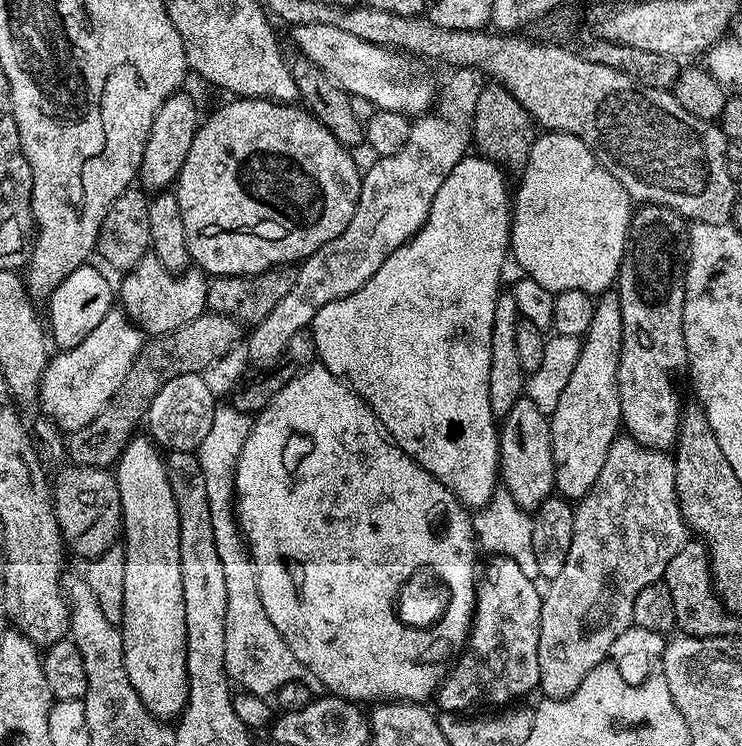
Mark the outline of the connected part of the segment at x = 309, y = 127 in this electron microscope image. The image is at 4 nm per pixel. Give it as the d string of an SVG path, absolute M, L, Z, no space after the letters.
M247 98L229 99L229 104L224 104L212 117L205 119L203 123L197 127L194 134L194 142L190 142L190 154L186 154L186 162L182 162L182 170L176 175L174 191L178 198L178 206L182 206L182 226L186 226L186 242L188 243L188 254L193 261L196 260L201 269L209 277L213 276L252 276L255 272L265 272L268 268L278 268L281 266L292 266L297 262L305 261L308 256L314 254L319 247L325 246L331 239L338 238L349 225L350 220L354 217L355 208L358 206L360 185L362 172L356 169L356 160L351 156L349 149L340 143L338 138L334 138L334 134L330 134L330 130L326 130L326 126L322 126L322 122L318 122L316 117L308 111L307 107L297 106L296 104L281 104L279 100L250 100Z

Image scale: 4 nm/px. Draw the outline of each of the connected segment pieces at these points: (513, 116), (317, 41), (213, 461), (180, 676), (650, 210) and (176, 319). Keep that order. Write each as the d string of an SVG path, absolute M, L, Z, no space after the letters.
M488 82L478 95L477 105L474 106L470 119L471 143L475 151L487 160L492 160L501 168L512 174L519 174L524 170L532 143L538 135L538 125L532 115L520 105L518 98L510 93L503 85Z
M297 24L295 27L291 29L292 32L292 40L296 43L296 52L301 56L305 56L310 62L314 62L314 66L318 66L322 70L326 70L326 74L330 74L330 78L334 83L339 84L341 88L344 89L345 92L348 93L349 96L358 95L363 98L366 98L367 101L372 102L373 106L376 110L394 110L398 114L402 114L403 116L409 118L417 118L423 116L425 113L429 111L433 106L432 99L434 101L438 96L438 88L437 85L432 85L432 80L427 76L426 73L422 72L420 69L415 68L414 65L408 62L409 57L407 55L401 54L399 51L393 50L391 48L383 48L380 44L371 44L370 42L366 42L362 38L358 38L355 34L350 34L346 30L342 30L336 24Z
M231 406L217 407L214 414L214 422L210 422L210 430L206 438L202 438L198 449L198 459L204 477L206 478L206 498L210 502L210 526L214 526L214 547L218 550L218 558L222 558L222 574L226 574L226 670L228 679L233 685L239 686L243 691L265 698L275 697L276 691L286 682L302 682L313 694L325 691L322 682L294 658L290 646L278 634L274 622L266 614L266 606L262 606L262 597L258 594L258 578L256 567L252 561L252 553L249 552L244 542L244 533L240 531L240 522L236 518L236 467L242 454L242 446L246 446L246 438L252 432L253 417L246 412L240 412Z
M137 434L128 441L114 465L114 475L120 495L122 547L126 558L124 623L119 625L126 674L130 674L130 686L134 686L138 698L142 698L142 706L160 720L172 722L183 712L188 701L186 602L182 598L178 502L174 502L165 457L147 435Z
M640 204L628 227L628 246L620 264L618 295L622 306L622 354L618 362L620 418L627 435L642 446L668 450L676 443L680 429L682 399L676 393L676 371L688 363L684 345L682 306L684 305L684 266L689 225L683 216L661 204Z
M151 254L144 256L138 262L138 266L134 266L130 269L129 272L123 273L122 279L124 280L121 284L118 284L118 300L120 300L124 305L122 305L123 311L126 313L129 320L132 321L133 324L136 325L137 328L140 329L141 333L147 334L149 337L153 336L161 336L162 334L166 334L167 332L173 332L174 330L178 330L182 326L186 326L188 322L194 322L194 318L198 318L199 316L203 316L206 309L208 308L208 281L209 277L205 275L203 271L195 270L196 272L192 272L193 270L185 270L179 274L171 272L170 270L166 270L166 266L162 264L162 262L158 259L158 257L153 256Z

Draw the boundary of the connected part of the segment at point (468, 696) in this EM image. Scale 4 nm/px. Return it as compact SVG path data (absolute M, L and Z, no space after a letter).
M492 556L489 561L478 572L476 609L472 611L468 641L436 689L434 700L440 703L440 712L468 714L473 711L471 708L500 710L511 705L511 700L527 692L535 693L540 687L538 630L541 589L536 589L537 581L526 578L510 558Z

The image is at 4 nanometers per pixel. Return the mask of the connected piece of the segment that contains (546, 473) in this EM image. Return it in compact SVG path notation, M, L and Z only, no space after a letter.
M521 395L514 406L502 417L498 428L500 434L500 475L503 491L514 498L514 502L525 512L535 512L546 498L553 495L556 487L554 458L552 457L552 426L549 417L534 406L526 395Z

